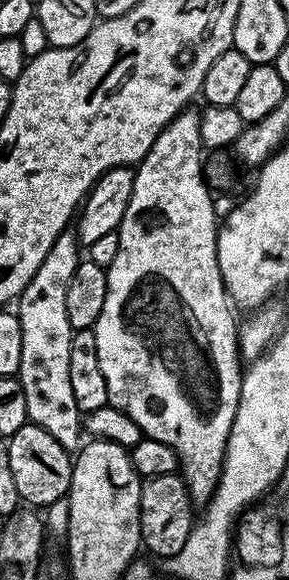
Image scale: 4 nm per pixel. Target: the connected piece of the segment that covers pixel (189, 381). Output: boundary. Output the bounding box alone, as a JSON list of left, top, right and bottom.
[92,108,243,504]

